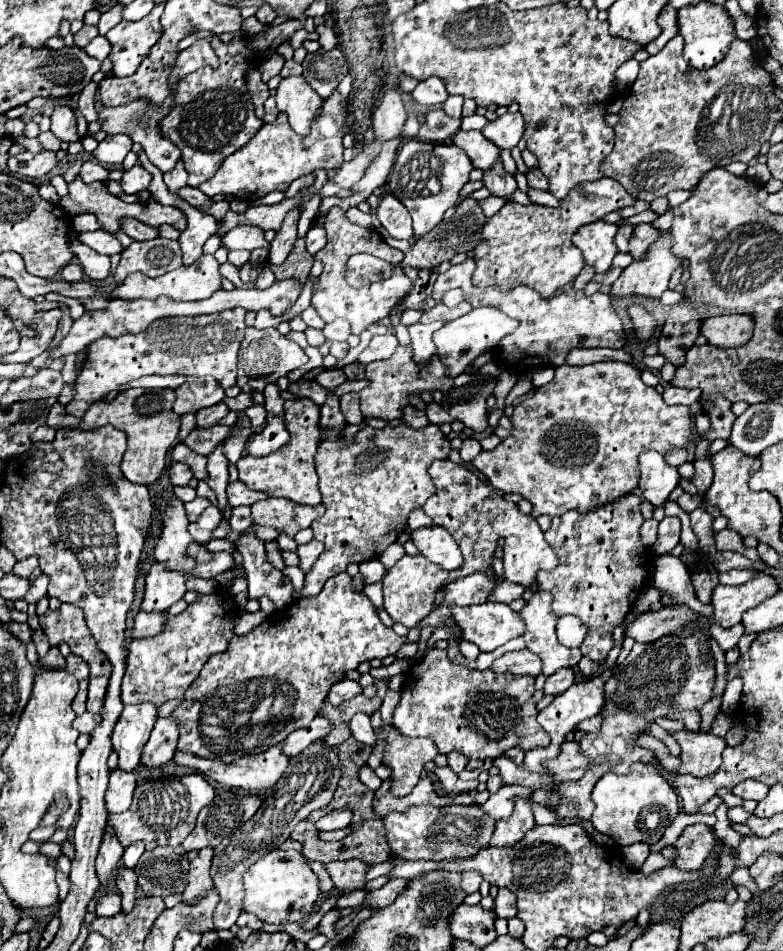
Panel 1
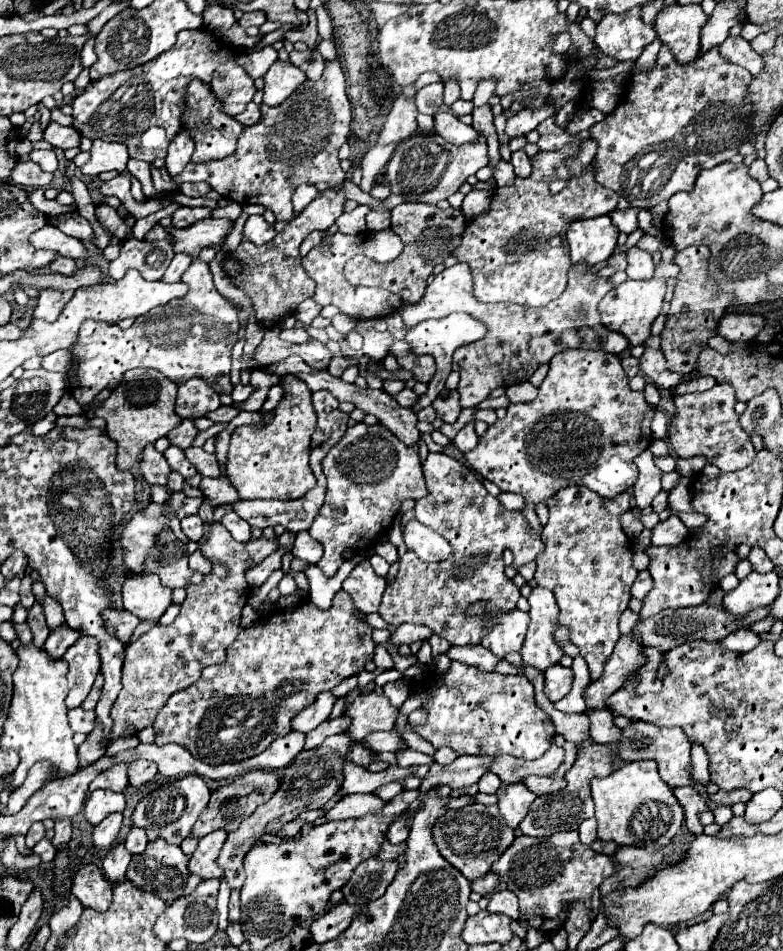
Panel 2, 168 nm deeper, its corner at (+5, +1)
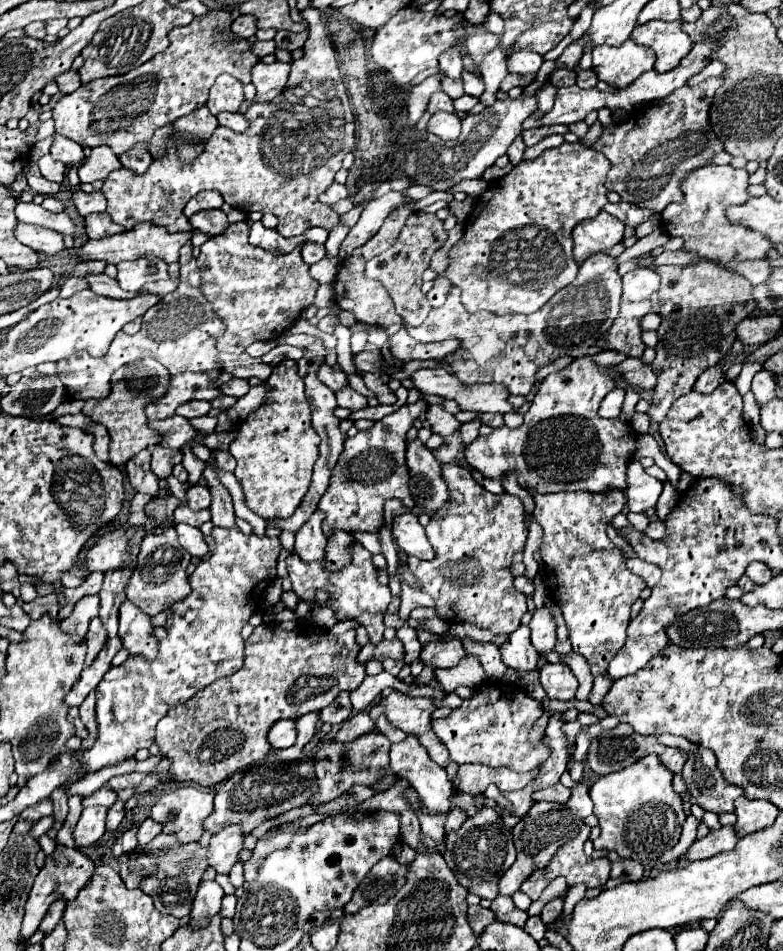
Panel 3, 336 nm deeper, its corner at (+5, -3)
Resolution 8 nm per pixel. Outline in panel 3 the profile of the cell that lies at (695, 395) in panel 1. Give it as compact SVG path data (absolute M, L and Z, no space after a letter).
M711 366L707 368L701 376L699 376L699 382L695 382L695 388L697 392L703 392L703 394L711 394L711 390L715 390L719 384L725 382L725 374L721 370L721 366Z

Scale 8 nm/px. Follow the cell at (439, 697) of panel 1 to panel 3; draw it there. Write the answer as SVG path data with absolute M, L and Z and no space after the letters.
M485 682L483 686L477 686L473 690L473 698L463 700L463 706L453 710L451 716L447 716L443 720L433 720L433 732L447 746L449 758L458 765L478 763L493 766L493 768L504 766L515 772L529 772L529 770L535 770L541 762L545 762L545 758L549 754L547 746L543 746L543 742L539 742L537 746L529 744L531 726L541 714L543 714L541 704L537 700L533 700L521 686L509 684L509 682Z

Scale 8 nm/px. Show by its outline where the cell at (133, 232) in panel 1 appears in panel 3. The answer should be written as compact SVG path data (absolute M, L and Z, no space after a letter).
M107 212L89 214L85 218L85 230L87 230L89 238L107 238L107 236L123 232L123 228L119 224L115 224Z

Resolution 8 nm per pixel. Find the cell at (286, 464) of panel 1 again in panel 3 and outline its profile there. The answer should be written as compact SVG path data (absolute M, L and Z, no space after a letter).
M281 360L273 368L273 374L265 382L267 392L265 392L261 406L243 420L243 424L237 430L237 436L233 438L233 442L229 446L229 452L237 460L235 476L243 486L245 502L257 516L261 516L265 520L289 518L295 512L295 508L301 504L301 500L311 484L313 466L319 456L319 436L315 434L315 430L311 426L311 410L309 410L309 402L305 398L305 386L297 374L295 364L297 364L295 360Z

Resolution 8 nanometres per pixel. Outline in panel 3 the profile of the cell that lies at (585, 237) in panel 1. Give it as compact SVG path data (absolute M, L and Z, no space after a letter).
M605 210L591 220L583 220L573 228L573 242L575 242L575 260L581 264L585 258L605 252L611 246L623 240L625 224L619 222L615 216L607 214Z

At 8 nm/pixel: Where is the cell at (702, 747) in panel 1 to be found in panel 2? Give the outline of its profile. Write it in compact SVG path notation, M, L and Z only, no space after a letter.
M633 722L629 728L623 730L623 738L615 744L615 754L619 758L623 758L625 762L633 762L633 760L657 760L659 766L659 774L661 778L671 786L671 788L679 788L679 786L693 786L707 802L709 810L715 810L719 804L711 800L711 794L707 794L705 786L701 782L693 780L693 774L687 770L689 762L689 740L683 734L683 730L679 728L657 728L653 724L647 722Z

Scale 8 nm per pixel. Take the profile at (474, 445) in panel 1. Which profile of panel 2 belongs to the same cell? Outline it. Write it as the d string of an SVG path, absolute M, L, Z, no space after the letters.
M473 422L467 424L465 428L461 428L453 442L455 442L455 446L459 448L459 452L463 452L463 454L465 454L465 452L471 452L471 450L477 446L477 442L479 442L479 438L477 438L477 434L475 434L475 428L473 428Z

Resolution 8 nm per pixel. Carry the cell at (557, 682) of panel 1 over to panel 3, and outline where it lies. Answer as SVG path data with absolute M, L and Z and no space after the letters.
M543 664L541 670L541 686L553 700L573 700L577 692L577 678L565 664Z

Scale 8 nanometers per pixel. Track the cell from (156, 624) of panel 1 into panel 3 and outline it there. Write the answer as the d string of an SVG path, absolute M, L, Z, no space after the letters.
M93 618L89 624L89 630L85 634L85 644L87 644L87 656L85 656L85 666L89 666L99 650L103 648L103 642L107 642L107 634L103 634L103 626L99 618Z

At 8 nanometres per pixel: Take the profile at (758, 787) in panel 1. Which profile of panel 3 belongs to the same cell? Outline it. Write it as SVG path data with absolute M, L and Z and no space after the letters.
M697 746L695 752L681 752L687 756L681 776L685 780L685 788L693 796L693 802L715 814L733 812L733 802L735 798L743 796L743 788L723 780L713 750Z

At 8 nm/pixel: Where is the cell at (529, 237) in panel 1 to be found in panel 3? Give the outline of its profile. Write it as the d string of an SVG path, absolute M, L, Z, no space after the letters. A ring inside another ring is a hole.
M563 142L559 148L549 148L535 160L521 162L503 178L489 182L467 218L461 240L449 252L451 264L447 278L451 286L461 290L461 302L467 312L487 310L499 316L531 314L577 276L579 264L573 258L571 230L581 220L595 218L609 202L605 188L609 166L611 162L607 162L601 152L581 142ZM519 226L543 226L543 230L551 230L551 234L559 238L559 246L563 246L567 266L563 266L563 274L559 274L551 286L543 286L543 290L527 290L527 286L511 286L511 282L503 282L503 278L491 278L491 250L495 250L495 242L499 242L507 230L519 230Z

